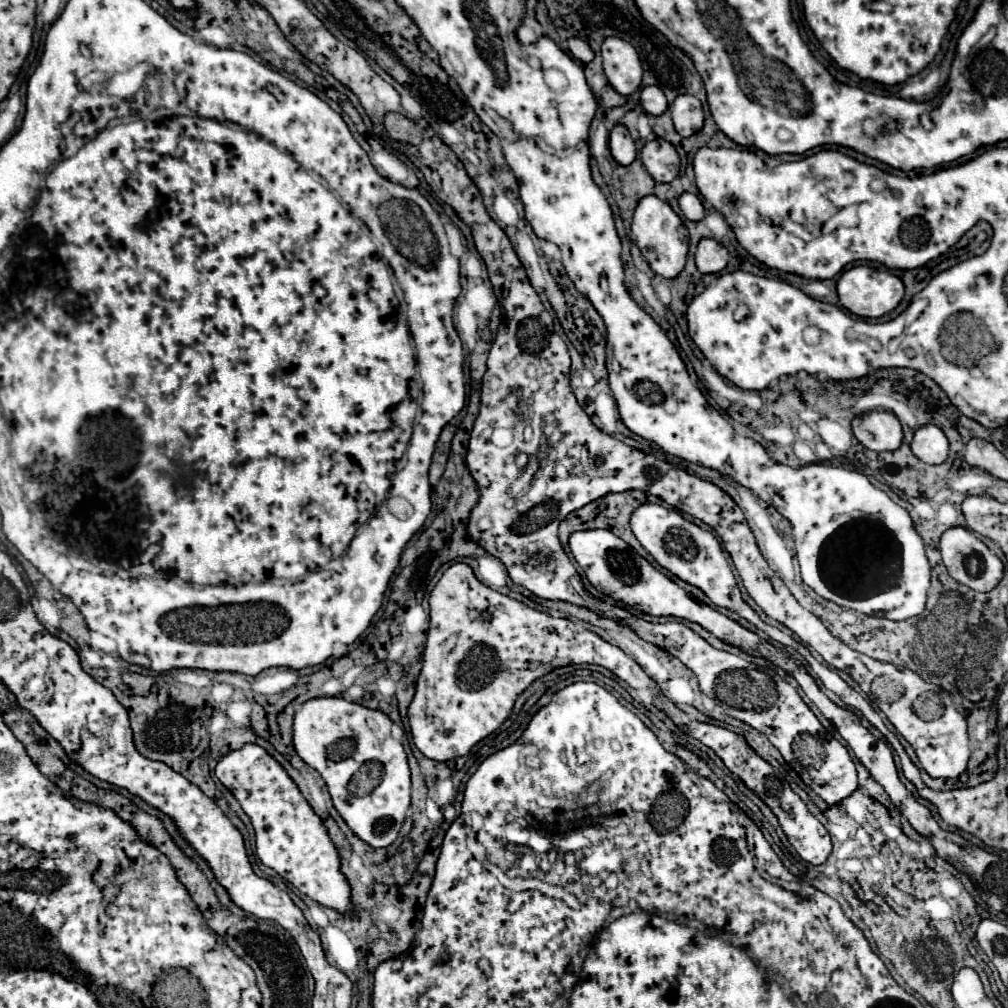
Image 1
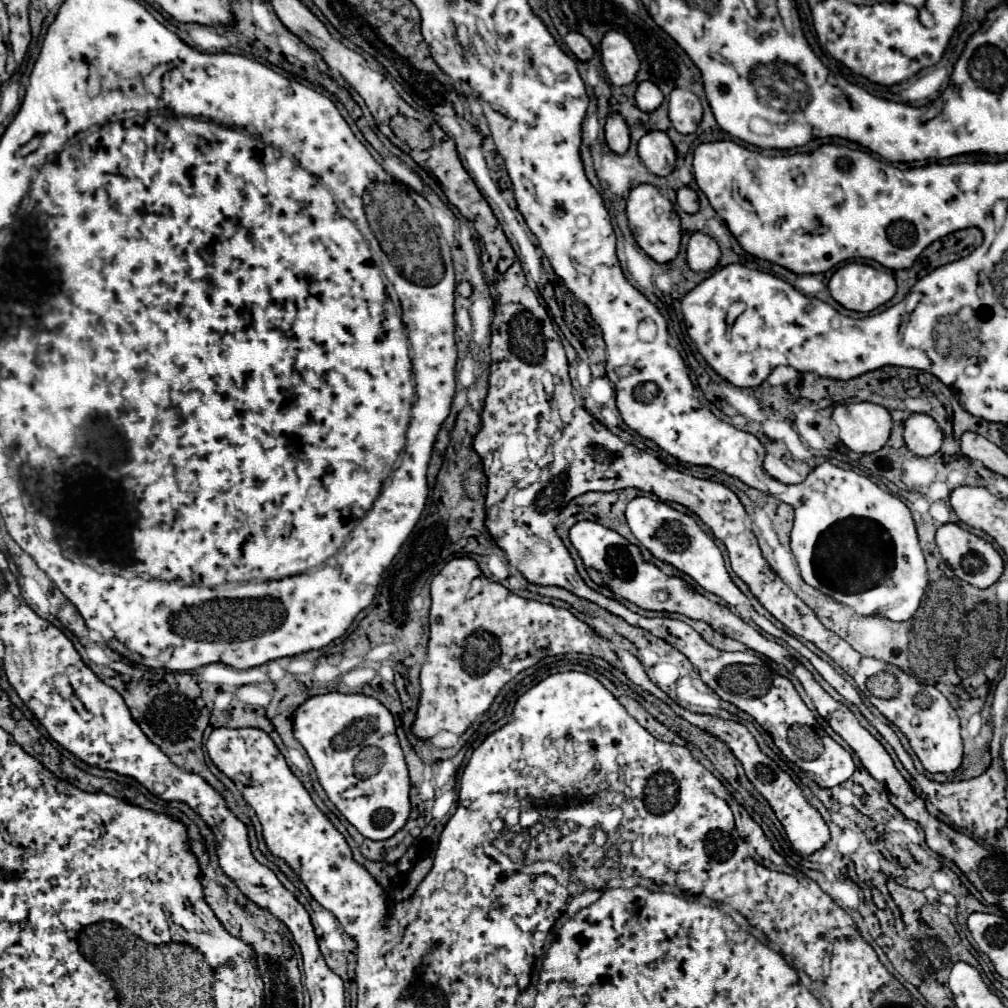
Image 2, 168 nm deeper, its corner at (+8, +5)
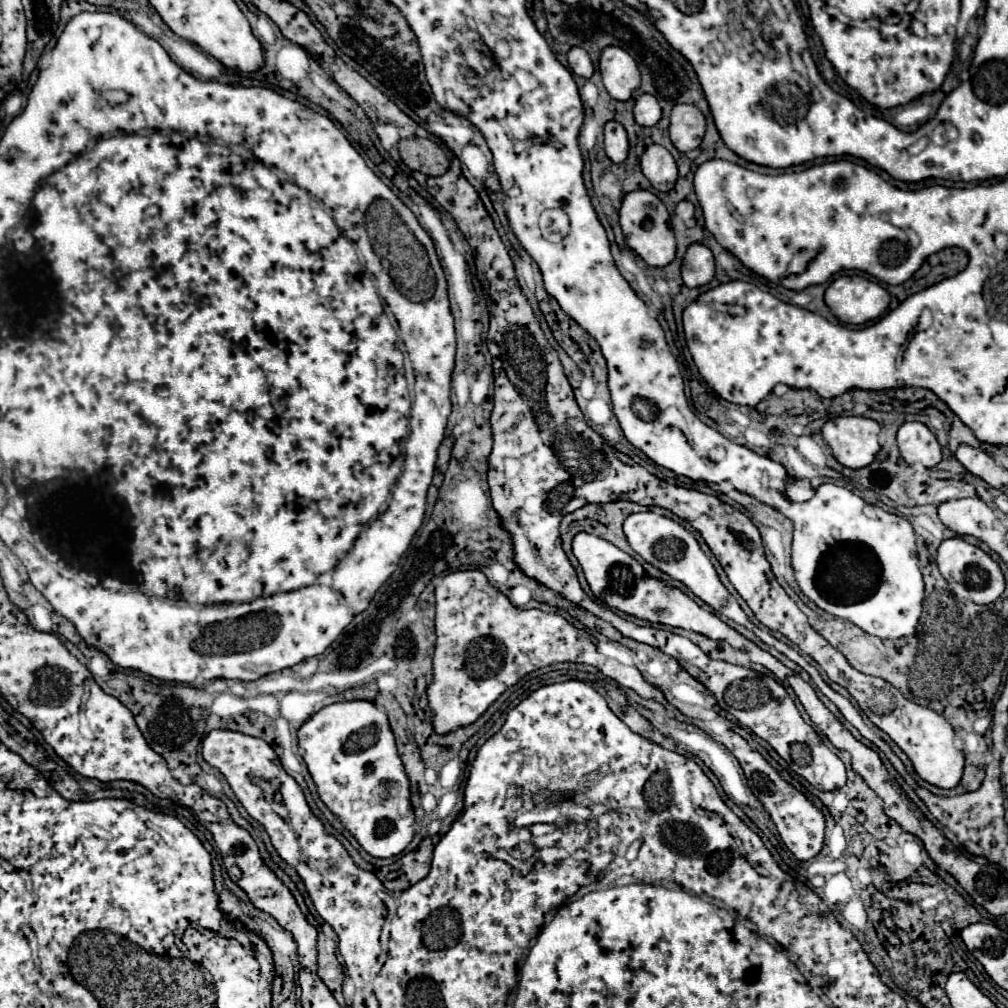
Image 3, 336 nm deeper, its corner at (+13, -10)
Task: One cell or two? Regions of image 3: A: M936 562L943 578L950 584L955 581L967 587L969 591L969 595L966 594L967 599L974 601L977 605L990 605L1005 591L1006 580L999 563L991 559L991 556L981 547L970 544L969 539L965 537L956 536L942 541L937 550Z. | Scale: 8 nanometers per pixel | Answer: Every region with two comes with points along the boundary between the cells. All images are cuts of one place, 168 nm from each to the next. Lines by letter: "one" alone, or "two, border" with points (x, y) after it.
A: one

